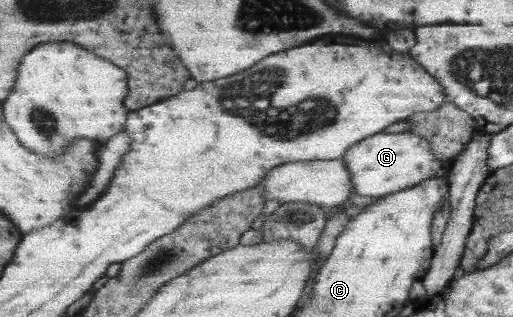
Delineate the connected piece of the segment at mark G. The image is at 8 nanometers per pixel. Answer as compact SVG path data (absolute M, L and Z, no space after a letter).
M409 131L371 135L351 147L343 160L350 169L355 193L369 197L384 197L390 193L418 186L436 175L446 173L450 164L441 161L435 155L429 140Z

